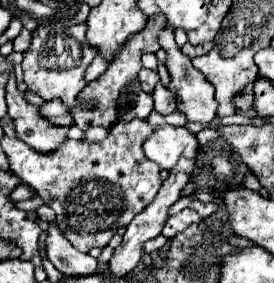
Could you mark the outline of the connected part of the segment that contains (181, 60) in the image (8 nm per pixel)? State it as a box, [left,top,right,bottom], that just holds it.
[160,29,218,123]

